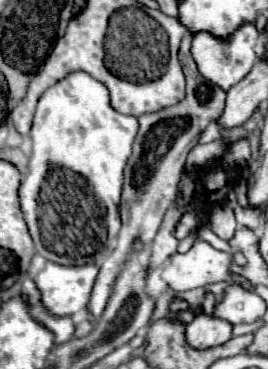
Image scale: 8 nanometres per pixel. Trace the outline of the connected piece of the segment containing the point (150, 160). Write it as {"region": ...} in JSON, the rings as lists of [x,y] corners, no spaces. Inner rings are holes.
{"region":[[[190,32],[182,38],[182,46],[180,46],[180,54],[178,54],[184,76],[186,76],[186,96],[184,96],[184,100],[174,104],[174,106],[168,106],[164,110],[144,114],[144,116],[138,118],[140,130],[138,130],[138,136],[134,140],[134,150],[132,150],[132,156],[128,160],[128,166],[124,170],[124,188],[122,188],[122,204],[120,204],[122,230],[118,234],[118,246],[112,252],[112,256],[108,256],[102,262],[100,274],[98,274],[94,290],[92,290],[92,298],[90,298],[90,304],[88,304],[90,312],[96,318],[102,314],[102,310],[108,302],[108,296],[110,296],[112,284],[114,284],[118,272],[120,272],[120,266],[128,258],[132,240],[140,238],[144,246],[152,244],[166,208],[176,198],[178,182],[180,182],[180,176],[184,172],[188,152],[198,144],[204,128],[210,122],[216,122],[220,118],[222,110],[224,110],[226,92],[222,88],[218,88],[216,84],[208,82],[198,72],[198,66],[194,66],[194,58],[190,54],[192,38],[194,38],[194,34],[190,34]]]}

